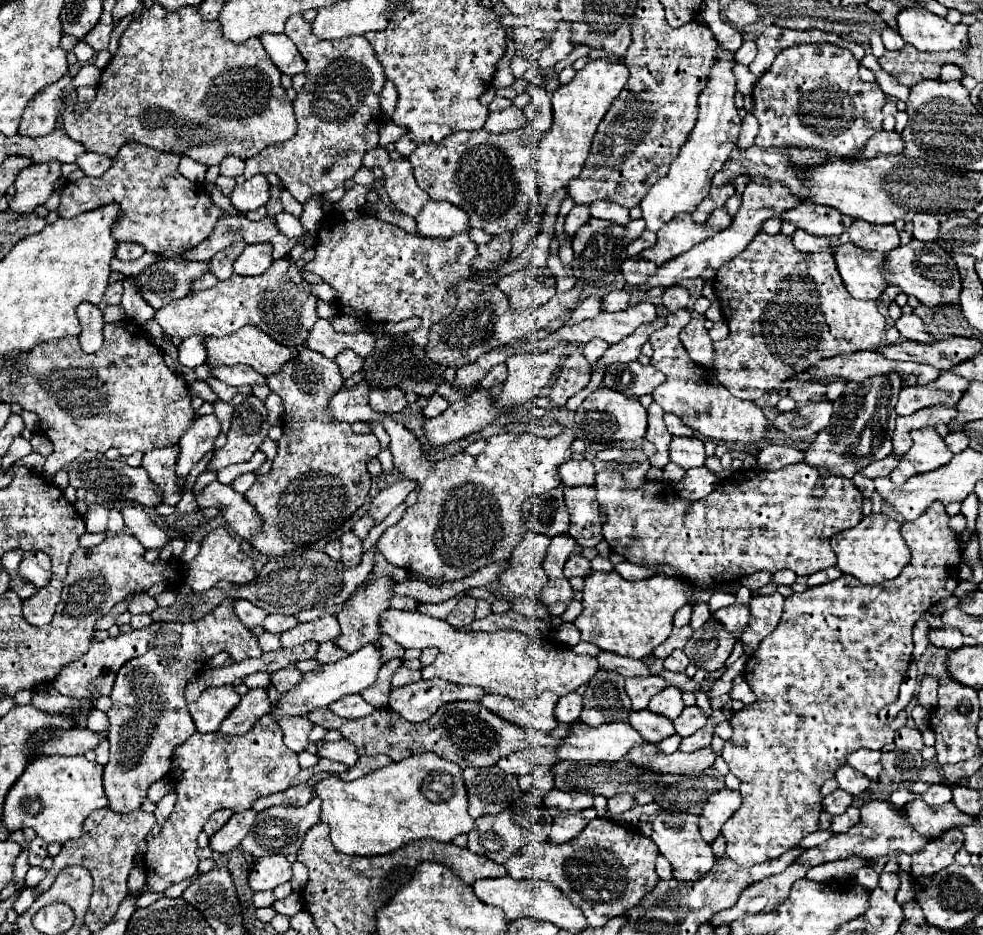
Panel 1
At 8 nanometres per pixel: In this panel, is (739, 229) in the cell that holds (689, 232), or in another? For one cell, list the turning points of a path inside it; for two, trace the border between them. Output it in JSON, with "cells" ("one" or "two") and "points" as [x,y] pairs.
{"cells":"two","points":[[665,264],[681,255],[681,253],[690,251],[699,243],[710,239],[715,233],[727,228],[732,223],[732,217]]}

